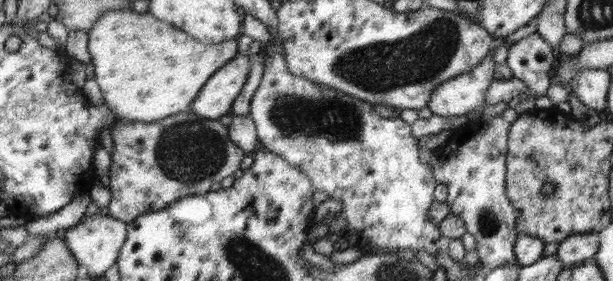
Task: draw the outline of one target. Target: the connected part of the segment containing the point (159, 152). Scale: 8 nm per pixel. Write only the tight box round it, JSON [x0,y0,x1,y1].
[107,110,246,224]

